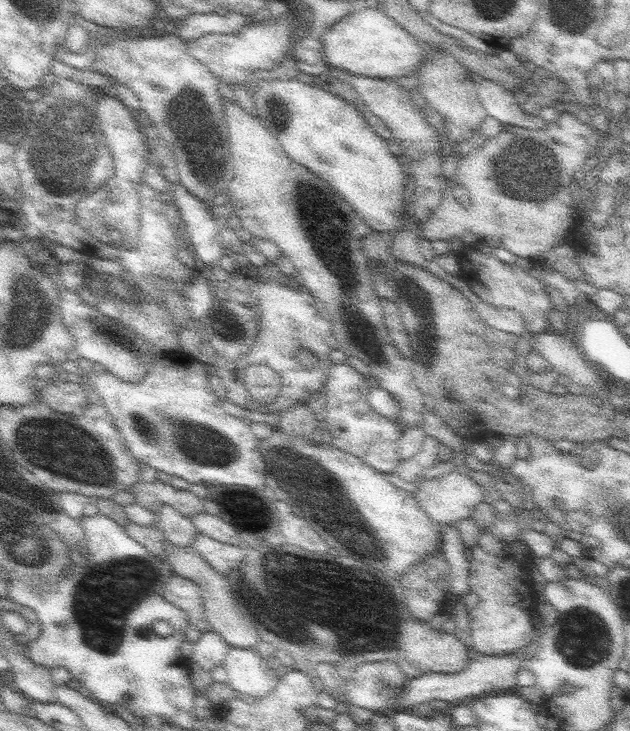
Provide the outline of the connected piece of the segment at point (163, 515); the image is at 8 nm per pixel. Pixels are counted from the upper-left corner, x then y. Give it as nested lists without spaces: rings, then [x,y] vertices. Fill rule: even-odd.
[[[161,506],[157,512],[159,530],[165,534],[167,542],[177,548],[191,548],[197,538],[197,528],[187,516],[181,516],[173,506]]]

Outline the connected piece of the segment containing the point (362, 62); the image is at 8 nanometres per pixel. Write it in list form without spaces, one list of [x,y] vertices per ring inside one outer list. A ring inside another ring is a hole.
[[[363,8],[351,10],[351,14],[337,20],[323,34],[323,56],[331,70],[343,74],[355,74],[365,78],[381,78],[381,80],[399,80],[403,76],[411,76],[419,70],[419,64],[427,58],[427,48],[409,34],[399,22],[389,18],[383,8]]]

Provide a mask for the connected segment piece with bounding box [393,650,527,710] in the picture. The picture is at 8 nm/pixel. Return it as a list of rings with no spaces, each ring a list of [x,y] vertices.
[[[467,650],[467,668],[461,670],[459,674],[425,674],[413,680],[407,680],[401,696],[393,702],[393,710],[397,706],[415,706],[415,704],[429,704],[433,700],[445,700],[445,702],[457,702],[463,698],[473,698],[473,696],[481,696],[485,692],[491,690],[503,690],[503,688],[511,688],[517,686],[517,672],[525,668],[525,662],[517,652],[509,654],[509,656],[485,656],[479,654],[477,650]]]

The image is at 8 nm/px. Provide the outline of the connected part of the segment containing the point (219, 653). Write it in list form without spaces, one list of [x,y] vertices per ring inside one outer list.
[[[209,630],[209,632],[203,632],[201,638],[195,642],[193,654],[189,656],[189,660],[193,660],[199,668],[207,672],[213,672],[215,668],[223,666],[227,650],[229,646],[225,644],[225,640],[215,630]]]

